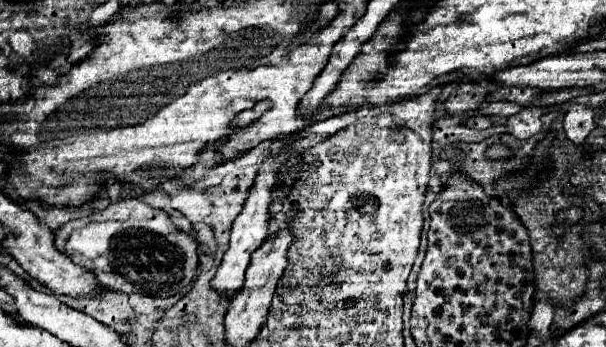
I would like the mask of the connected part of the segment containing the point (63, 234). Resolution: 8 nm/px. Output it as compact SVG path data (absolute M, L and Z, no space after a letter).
M82 218L70 220L70 222L66 222L62 228L58 228L58 230L54 232L54 236L56 236L56 248L58 248L60 252L66 252L66 242L68 242L70 232L72 232L74 228L80 228L80 226L82 226Z

